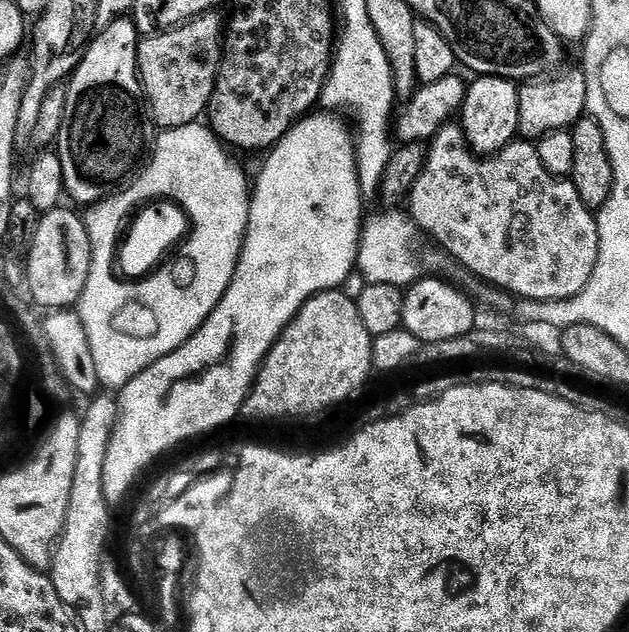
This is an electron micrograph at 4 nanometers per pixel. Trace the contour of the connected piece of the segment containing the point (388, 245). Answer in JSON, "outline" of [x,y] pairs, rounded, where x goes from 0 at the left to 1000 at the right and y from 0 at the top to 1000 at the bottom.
{"outline":[[[644,334],[601,335],[576,356],[576,384],[569,391],[568,429],[583,449],[622,449],[644,457],[672,441],[671,422],[677,405],[671,400],[668,362]]]}

